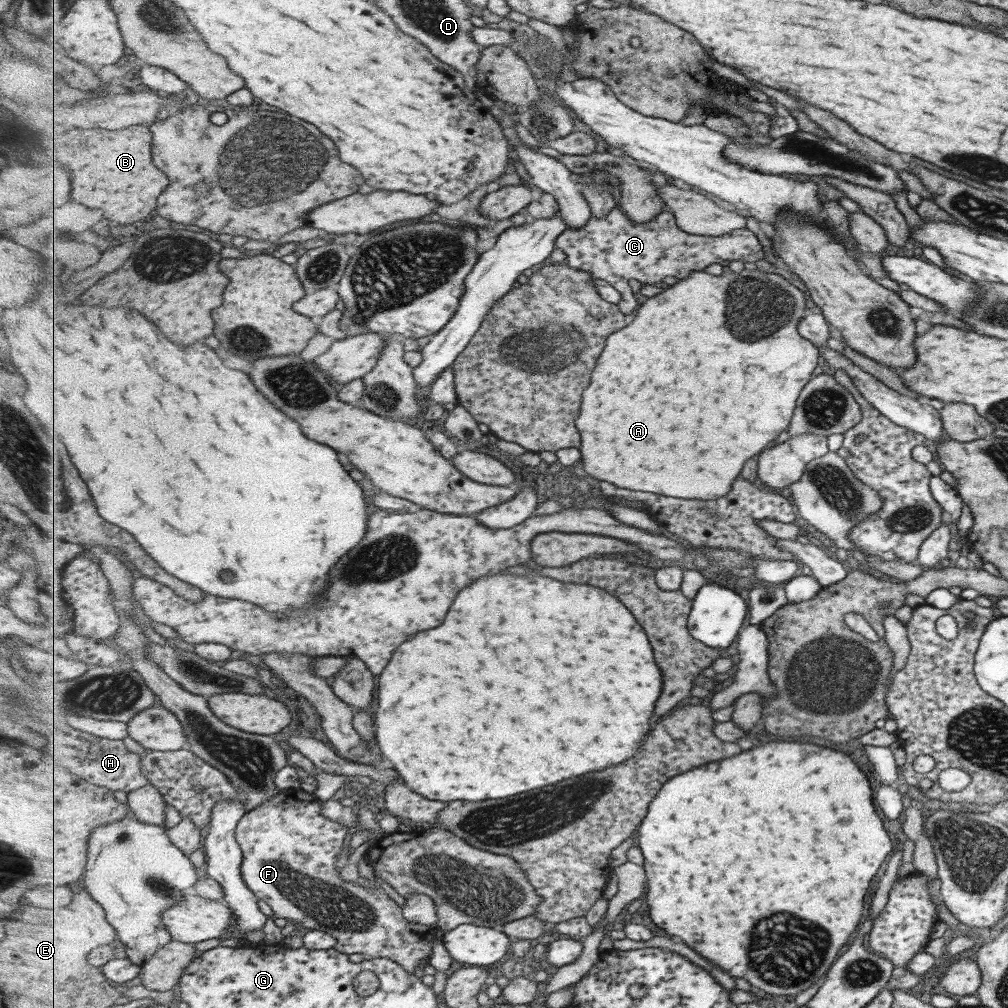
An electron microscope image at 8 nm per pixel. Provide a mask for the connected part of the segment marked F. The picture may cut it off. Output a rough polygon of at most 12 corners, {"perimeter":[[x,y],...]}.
{"perimeter":[[283,789],[246,812],[247,887],[338,952],[417,970],[439,928],[345,882],[350,832]]}

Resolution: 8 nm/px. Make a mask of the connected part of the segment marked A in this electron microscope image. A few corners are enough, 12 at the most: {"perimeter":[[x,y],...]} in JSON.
{"perimeter":[[698,270],[607,340],[590,477],[714,501],[788,430],[805,296]]}

